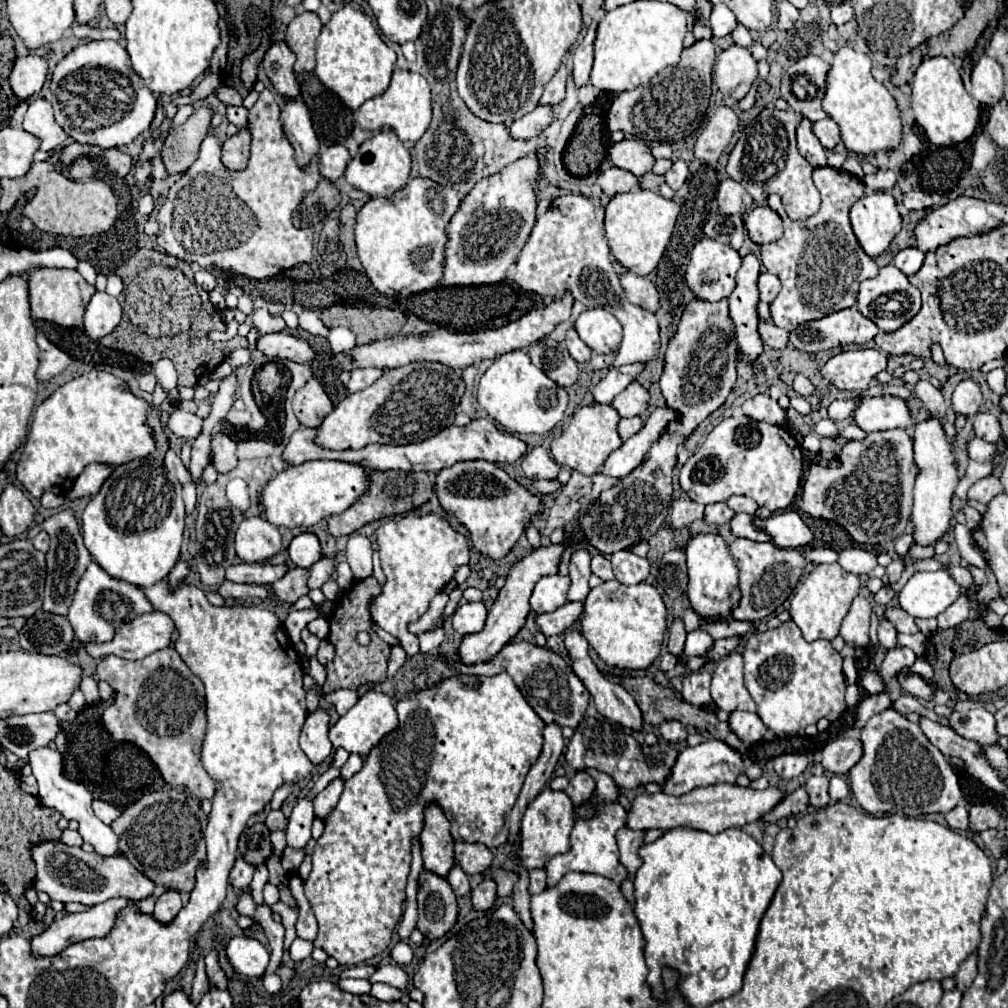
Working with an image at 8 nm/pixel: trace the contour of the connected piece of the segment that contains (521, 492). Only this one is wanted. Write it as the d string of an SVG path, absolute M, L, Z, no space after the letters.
M460 461L440 469L436 473L436 495L442 509L468 529L474 549L494 561L506 557L524 533L524 525L544 511L540 497L490 461Z

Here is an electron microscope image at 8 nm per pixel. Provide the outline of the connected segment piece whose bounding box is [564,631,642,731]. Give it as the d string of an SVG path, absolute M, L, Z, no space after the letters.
M572 631L572 633L566 635L564 643L566 643L568 655L570 655L570 661L572 661L572 669L582 679L582 683L586 685L586 689L590 691L592 701L594 701L598 713L602 713L606 719L610 719L614 723L620 723L622 727L628 727L628 729L634 729L634 731L642 731L642 713L640 713L634 697L622 685L616 685L616 683L604 679L604 675L600 673L600 669L596 667L596 663L592 661L592 657L588 653L586 639L578 631Z

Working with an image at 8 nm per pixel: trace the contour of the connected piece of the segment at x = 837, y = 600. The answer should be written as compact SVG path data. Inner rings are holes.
M830 563L830 565L818 565L796 589L792 603L790 603L790 615L792 621L800 627L802 635L806 641L816 641L816 639L834 639L840 631L842 619L846 617L852 599L860 591L860 579L854 573L848 573L840 567L840 563Z

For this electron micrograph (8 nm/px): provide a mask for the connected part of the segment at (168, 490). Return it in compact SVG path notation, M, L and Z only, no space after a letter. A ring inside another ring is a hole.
M144 457L122 463L114 467L110 477L104 481L102 489L90 499L82 513L82 535L84 545L92 553L92 559L114 579L134 583L140 587L150 587L164 579L180 557L182 533L184 533L184 501L182 485L178 479L162 465L160 457Z

